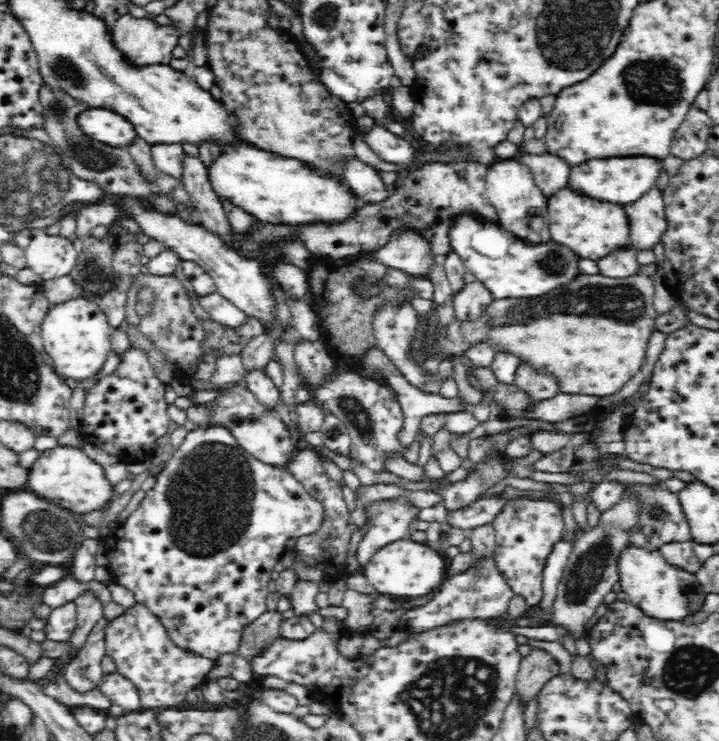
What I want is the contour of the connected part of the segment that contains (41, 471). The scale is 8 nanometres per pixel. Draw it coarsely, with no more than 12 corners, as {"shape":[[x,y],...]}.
{"shape":[[83,449],[38,451],[24,486],[77,514],[115,494]]}

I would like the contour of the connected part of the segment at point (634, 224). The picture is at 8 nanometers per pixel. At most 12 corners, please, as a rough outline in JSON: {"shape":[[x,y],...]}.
{"shape":[[663,192],[620,205],[636,252],[653,250],[667,229]]}

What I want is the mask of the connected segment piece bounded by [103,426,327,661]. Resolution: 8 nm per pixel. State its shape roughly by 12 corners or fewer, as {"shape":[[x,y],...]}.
{"shape":[[198,427],[103,550],[181,648],[267,611],[326,507]]}

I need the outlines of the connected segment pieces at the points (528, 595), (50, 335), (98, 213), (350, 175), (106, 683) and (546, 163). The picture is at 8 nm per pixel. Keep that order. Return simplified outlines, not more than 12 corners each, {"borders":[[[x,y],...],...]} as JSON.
{"borders":[[[522,497],[491,524],[513,592],[541,598],[560,506]],[[50,304],[41,324],[55,372],[94,374],[115,330],[98,304]],[[113,200],[82,209],[74,240],[84,240],[100,224],[120,216]],[[354,158],[344,175],[360,204],[381,206],[390,189],[372,166]],[[117,670],[98,685],[127,712],[141,708],[140,689]],[[554,152],[518,153],[545,196],[568,183],[573,167]]]}

